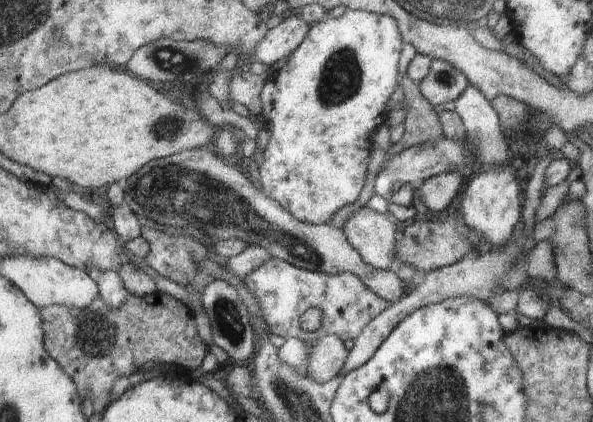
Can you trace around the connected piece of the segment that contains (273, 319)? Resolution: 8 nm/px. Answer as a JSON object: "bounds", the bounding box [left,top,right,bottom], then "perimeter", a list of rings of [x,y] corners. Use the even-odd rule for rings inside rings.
{"bounds":[243,257,390,343],"perimeter":[[[275,257],[249,272],[243,282],[260,301],[261,315],[271,333],[285,339],[303,339],[308,343],[315,343],[322,335],[337,335],[343,342],[354,340],[373,318],[390,306],[389,300],[379,298],[353,272],[331,275],[301,269]],[[309,308],[323,312],[321,327],[314,332],[305,331],[299,325],[299,318]]]}

